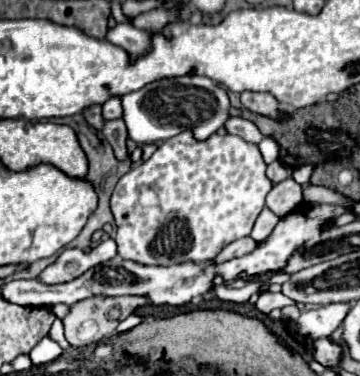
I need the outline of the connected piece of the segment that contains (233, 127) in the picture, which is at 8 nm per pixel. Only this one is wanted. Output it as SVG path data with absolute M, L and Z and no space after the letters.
M230 117L224 127L226 127L228 133L238 135L244 141L250 141L250 143L256 143L256 145L262 141L262 133L258 131L258 127L252 121L246 121L242 117Z

